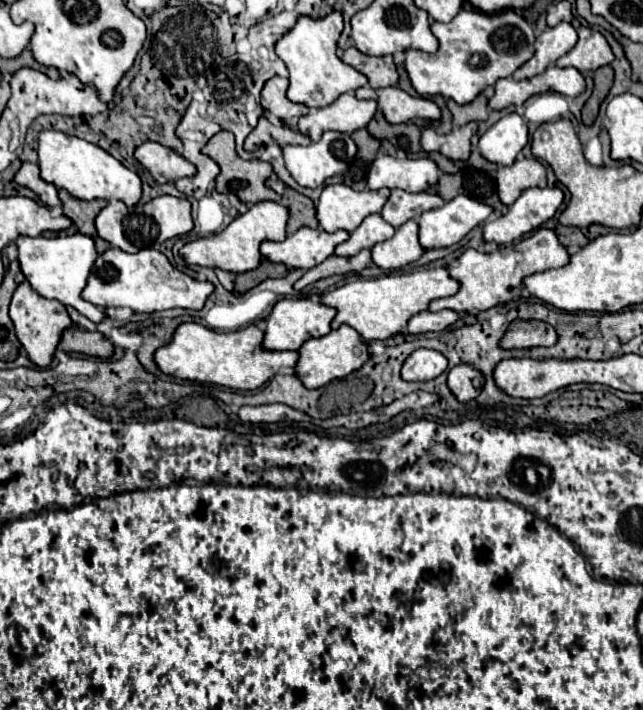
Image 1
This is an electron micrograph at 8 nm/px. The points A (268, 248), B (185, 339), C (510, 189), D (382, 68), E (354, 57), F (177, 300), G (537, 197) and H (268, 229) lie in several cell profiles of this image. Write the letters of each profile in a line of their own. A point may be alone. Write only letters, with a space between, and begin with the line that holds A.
A
B
C
D E
F
G
H

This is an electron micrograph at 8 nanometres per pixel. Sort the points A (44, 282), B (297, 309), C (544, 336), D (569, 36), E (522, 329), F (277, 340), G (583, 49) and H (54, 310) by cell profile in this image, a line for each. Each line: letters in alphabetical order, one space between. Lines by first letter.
A
B F
C E
D
G
H

